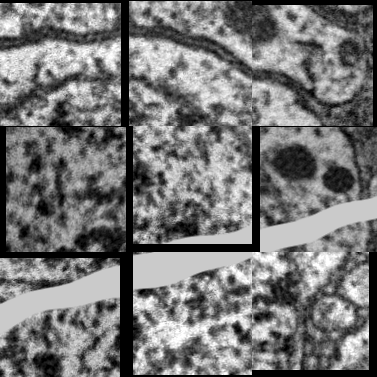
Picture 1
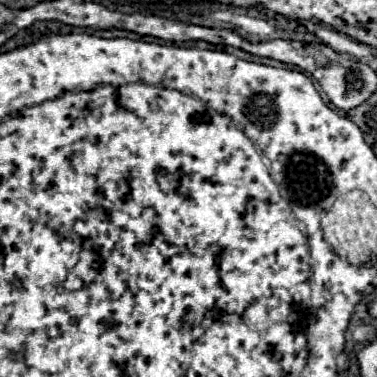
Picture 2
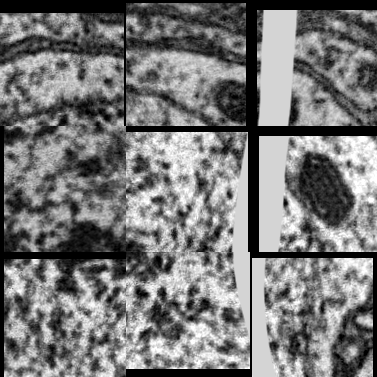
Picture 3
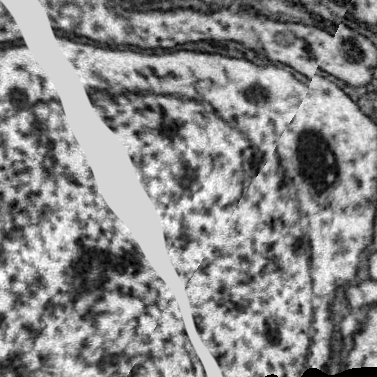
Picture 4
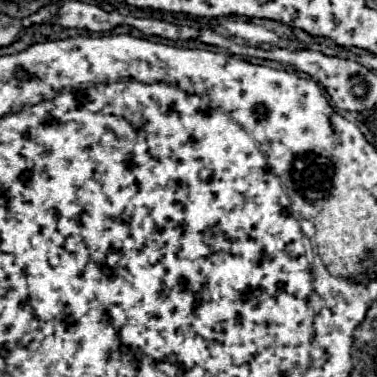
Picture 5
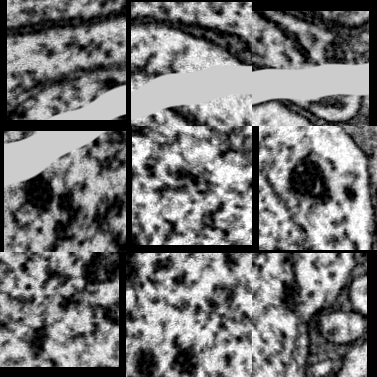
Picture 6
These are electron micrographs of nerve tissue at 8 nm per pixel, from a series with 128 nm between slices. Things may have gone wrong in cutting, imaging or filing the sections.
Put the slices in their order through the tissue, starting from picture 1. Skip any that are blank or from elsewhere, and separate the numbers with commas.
1, 6, 4, 3, 2, 5

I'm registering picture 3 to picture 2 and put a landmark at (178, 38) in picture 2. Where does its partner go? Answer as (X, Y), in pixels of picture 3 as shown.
(148, 39)

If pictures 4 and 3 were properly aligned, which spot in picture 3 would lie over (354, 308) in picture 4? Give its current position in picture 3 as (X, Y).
(350, 336)

